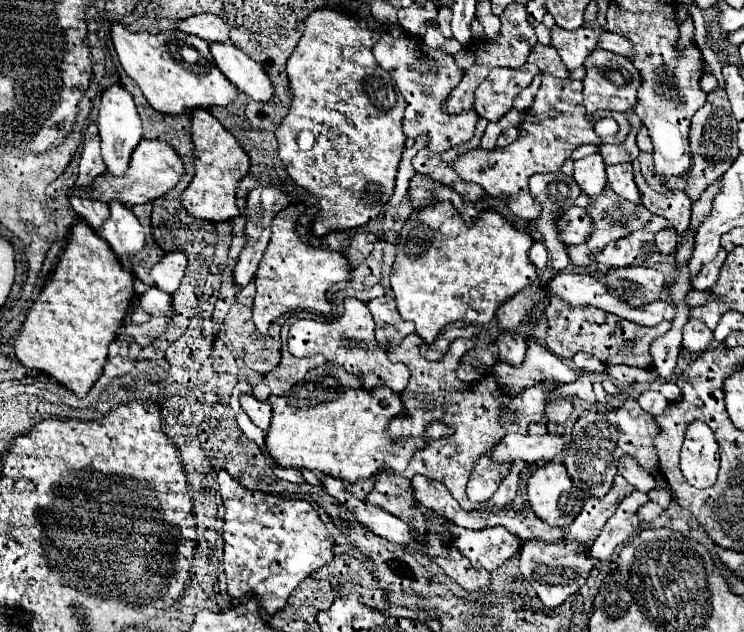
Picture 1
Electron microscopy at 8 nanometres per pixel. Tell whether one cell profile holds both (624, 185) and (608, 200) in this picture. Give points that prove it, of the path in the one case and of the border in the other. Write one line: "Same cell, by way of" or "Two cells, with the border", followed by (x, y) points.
Two cells, with the border (607, 184), (622, 198), (633, 203), (641, 203)

